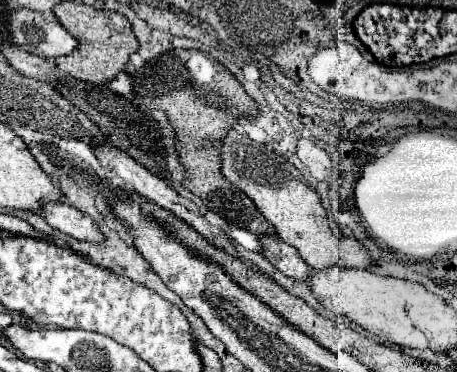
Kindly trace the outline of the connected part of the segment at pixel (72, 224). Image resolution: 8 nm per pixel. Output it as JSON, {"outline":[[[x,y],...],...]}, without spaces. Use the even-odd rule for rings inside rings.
{"outline":[[[47,202],[39,208],[39,214],[51,228],[65,232],[67,236],[73,236],[77,240],[89,240],[89,242],[101,240],[101,234],[93,224],[93,220],[69,204]]]}

